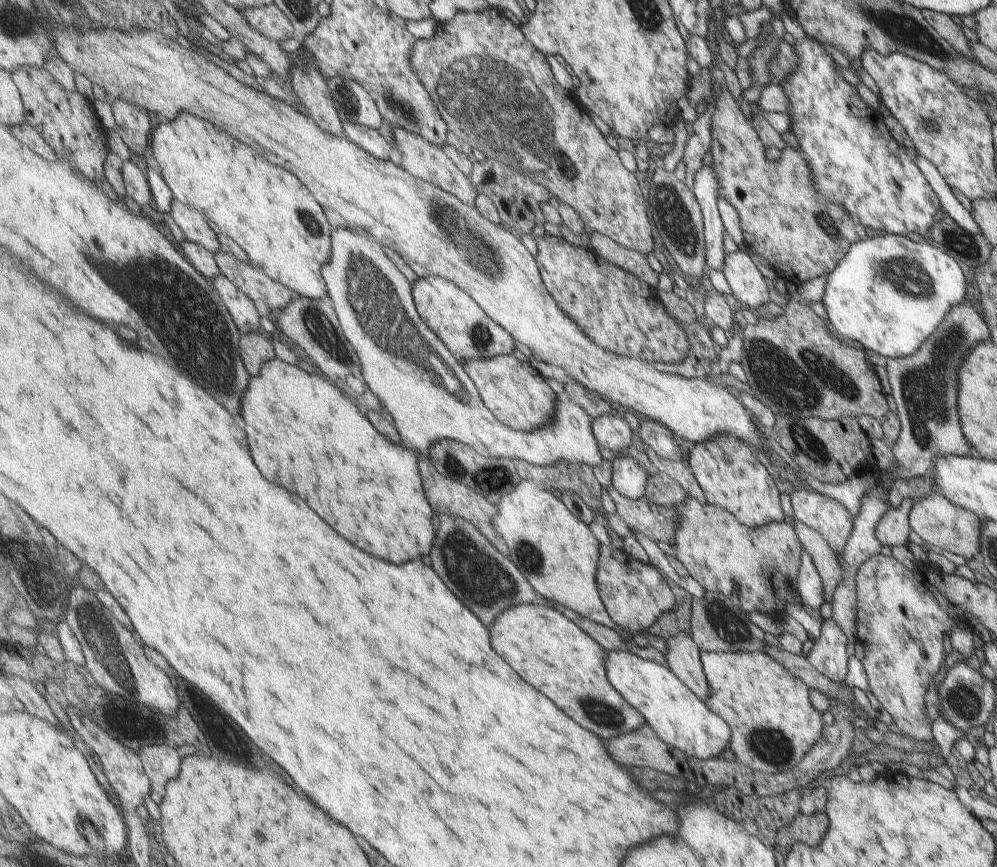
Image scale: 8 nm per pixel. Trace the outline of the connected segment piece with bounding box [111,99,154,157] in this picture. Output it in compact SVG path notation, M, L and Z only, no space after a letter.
M123 99L111 101L114 118L117 124L116 131L132 154L145 156L147 152L147 138L153 134L149 113Z

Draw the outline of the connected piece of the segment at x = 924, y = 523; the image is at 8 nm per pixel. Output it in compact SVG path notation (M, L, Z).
M934 488L926 497L914 501L912 512L910 511L908 516L911 532L915 532L923 543L929 544L928 546L933 550L938 548L938 550L962 556L964 559L970 559L980 549L978 515L956 507L941 495L937 488Z

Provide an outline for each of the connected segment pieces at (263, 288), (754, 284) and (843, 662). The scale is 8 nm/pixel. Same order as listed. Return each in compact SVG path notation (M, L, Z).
M219 251L215 254L221 274L230 278L255 302L264 302L280 311L296 296L288 286L273 280L263 269L245 264L235 256Z
M729 251L724 258L722 274L731 294L743 306L757 309L770 301L768 286L747 253Z
M825 619L815 629L813 635L811 635L811 641L813 642L813 648L805 656L809 661L809 664L829 678L829 680L834 680L836 683L843 684L843 679L845 678L846 666L847 666L847 652L845 651L845 644L848 640L845 634L843 634L831 619Z

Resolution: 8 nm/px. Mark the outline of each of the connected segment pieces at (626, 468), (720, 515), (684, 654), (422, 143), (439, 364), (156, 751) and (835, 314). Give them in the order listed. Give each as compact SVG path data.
M631 456L617 457L612 461L613 488L629 498L638 498L645 496L648 490L647 470Z
M687 495L683 502L677 503L673 506L676 515L678 516L678 521L676 522L675 534L673 537L672 544L669 544L673 548L673 556L681 562L681 564L687 570L688 575L696 580L706 591L707 594L719 594L723 597L728 597L732 592L737 594L737 600L739 601L740 608L743 609L746 613L749 612L759 612L759 614L767 614L773 619L778 619L785 612L785 608L787 605L791 604L801 604L794 603L793 599L791 599L791 591L790 584L796 584L798 580L798 575L800 574L801 569L801 558L803 548L801 546L801 542L797 538L795 531L792 529L792 526L785 522L778 522L767 524L763 526L763 528L750 529L745 525L741 524L728 510L724 508L713 506L707 502L698 501L696 498L691 498Z
M679 632L665 641L664 657L670 670L684 682L696 696L705 699L710 690L700 663L700 650L691 637Z
M403 127L393 128L393 136L396 143L396 154L393 154L393 158L397 158L397 162L401 162L411 174L416 174L417 178L441 186L443 190L458 196L469 206L476 206L476 198L479 194L477 188L471 183L469 177L463 174L463 171L455 162L447 156L443 146L433 144L420 134L409 132Z
M343 228L333 232L333 254L323 266L328 294L337 311L342 330L360 358L365 377L365 386L372 397L377 397L399 429L402 442L413 450L418 458L428 458L435 442L443 438L459 441L474 447L483 456L526 460L533 465L547 466L563 460L571 463L587 463L599 466L603 462L600 442L593 432L593 418L573 402L564 390L558 394L556 416L549 427L536 431L518 431L501 422L486 405L476 382L468 376L463 364L453 356L447 345L422 319L416 300L413 283L389 258L384 246L368 231L362 228Z
M147 745L139 749L139 755L154 788L163 792L169 781L180 777L183 758L175 748Z
M902 235L863 239L849 249L849 254L829 273L822 304L828 321L837 334L846 340L859 342L864 350L871 350L888 359L911 357L944 320L950 309L965 300L965 278L960 267L945 251L925 242L912 242Z

